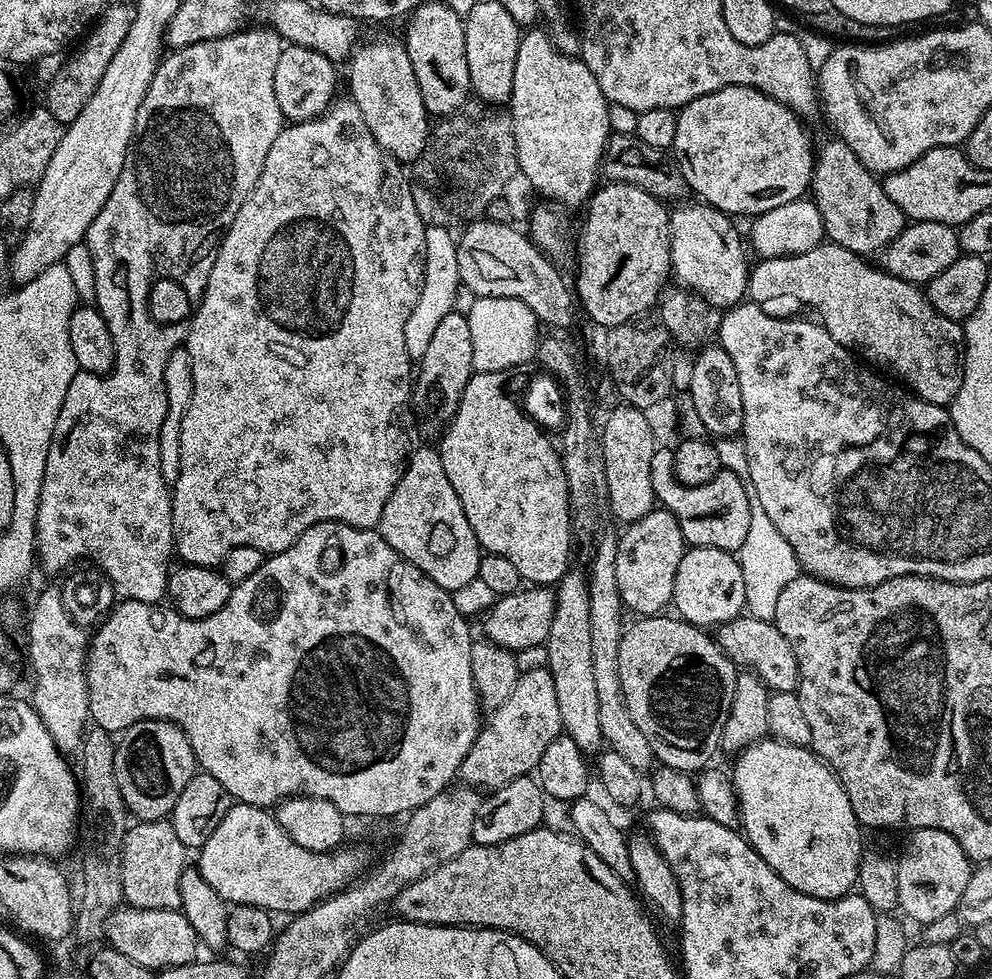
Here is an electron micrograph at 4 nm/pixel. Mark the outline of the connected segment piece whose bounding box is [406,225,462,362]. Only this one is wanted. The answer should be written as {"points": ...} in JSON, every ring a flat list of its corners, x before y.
{"points":[[430,225,424,230,424,281,418,294,418,302,414,302,414,310,410,310,410,318,406,318,406,350,413,361,420,361,426,354,426,346,430,346,430,337,438,327,438,322,446,318,456,307,456,291,461,291,458,272,457,237,442,225]]}

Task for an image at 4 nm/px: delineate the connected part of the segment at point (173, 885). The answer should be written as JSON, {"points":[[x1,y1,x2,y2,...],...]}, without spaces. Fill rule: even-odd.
{"points":[[171,819,133,823,122,846,123,903,142,910,177,910,182,902,180,879,189,863,189,849,174,834]]}

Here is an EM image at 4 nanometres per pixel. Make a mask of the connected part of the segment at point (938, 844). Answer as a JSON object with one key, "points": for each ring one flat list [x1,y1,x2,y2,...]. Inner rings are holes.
{"points":[[918,828,909,836,912,837,904,853,896,860,899,911,923,926,934,922,934,918,942,918,942,914,955,912,962,890,966,890,966,882,970,882,974,864,946,830]]}

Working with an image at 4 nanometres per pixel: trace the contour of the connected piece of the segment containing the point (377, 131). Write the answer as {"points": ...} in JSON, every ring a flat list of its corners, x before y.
{"points":[[399,39,368,40,363,44,346,64,347,95,362,110,370,134,384,152,401,162,415,162,429,142,430,117,422,102,422,90,418,90,418,78,414,78,414,66,410,66,410,54]]}

